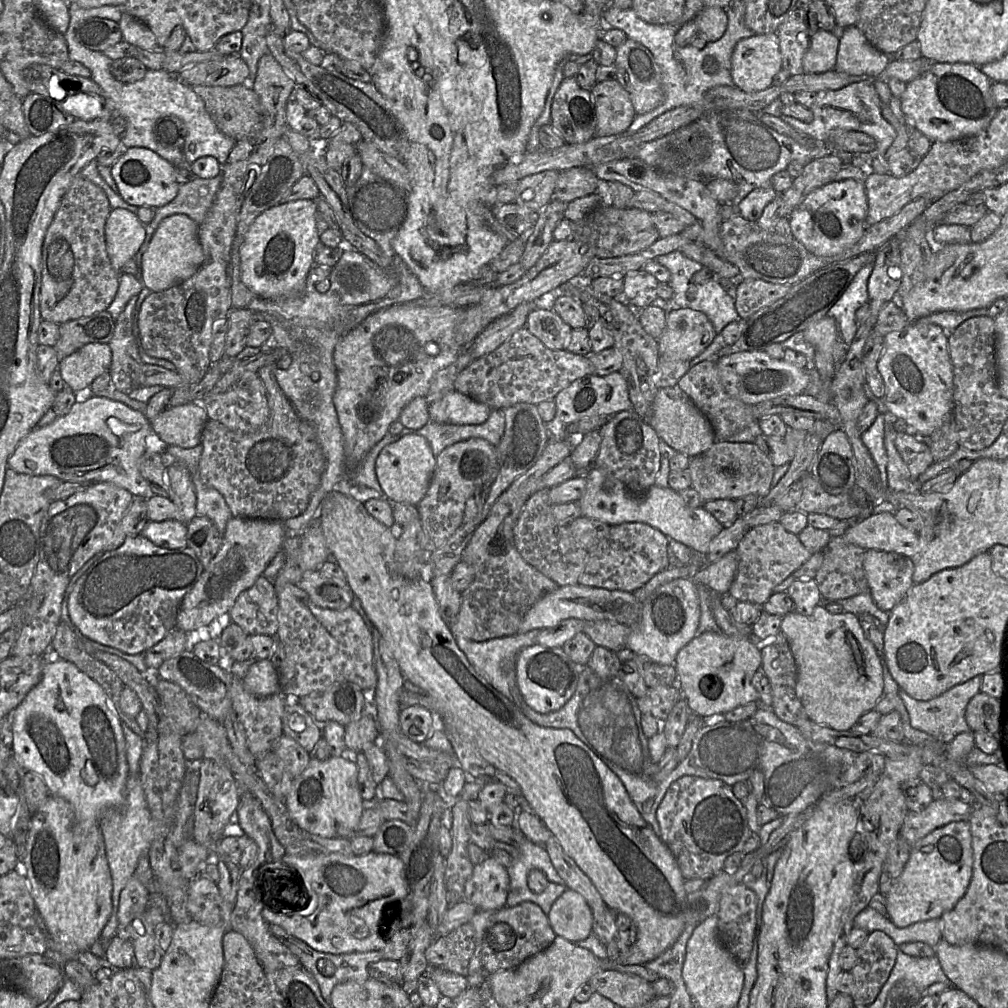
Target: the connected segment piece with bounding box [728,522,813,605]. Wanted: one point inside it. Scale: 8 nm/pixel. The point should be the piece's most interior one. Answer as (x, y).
(767, 554)

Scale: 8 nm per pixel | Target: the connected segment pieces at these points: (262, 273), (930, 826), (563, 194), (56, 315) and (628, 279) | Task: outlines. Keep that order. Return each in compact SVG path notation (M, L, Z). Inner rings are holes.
M315 200L280 203L262 212L251 224L240 248L242 282L263 299L276 299L304 291L320 241Z
M943 797L933 800L923 811L907 813L899 835L910 847L913 847L919 840L939 827L951 822L969 821L973 811L974 805L961 799Z
M573 167L559 172L553 198L568 203L595 193L599 178L589 167Z
M81 174L74 177L46 231L42 245L40 288L42 320L60 325L70 320L88 317L97 312L106 311L115 298L119 276L111 264L105 242L105 224L111 210L103 189Z
M643 270L629 271L624 275L622 298L626 305L645 308L652 305L658 297L659 282L651 274Z

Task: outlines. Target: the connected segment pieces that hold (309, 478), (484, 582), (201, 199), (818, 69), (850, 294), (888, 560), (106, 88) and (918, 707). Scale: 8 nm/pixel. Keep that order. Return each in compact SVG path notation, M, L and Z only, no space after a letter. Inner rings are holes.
M265 365L257 372L265 387L270 409L269 418L261 429L254 433L237 433L218 421L208 419L202 430L200 477L206 485L222 494L234 517L283 521L302 514L326 469L326 458L316 429L298 414L279 387L274 372L276 368L275 365Z
M550 440L537 462L518 477L497 499L487 518L475 529L461 560L475 570L474 581L461 593L459 613L450 625L452 635L478 642L516 635L528 610L558 584L529 565L514 543L514 527L541 477L571 453L570 444Z
M222 173L214 178L196 177L189 183L180 185L177 196L170 203L155 209L153 220L145 226L145 240L134 257L139 269L141 269L142 256L147 250L159 223L171 215L186 214L200 225L212 207L221 183Z
M824 29L810 35L809 48L803 56L802 66L805 74L824 73L834 70L839 38Z
M874 261L863 266L827 313L836 320L840 337L847 345L852 343L861 324L856 320L856 310L869 302L867 288L873 268Z
M866 550L863 564L874 602L891 612L914 585L913 559L895 552Z
M69 3L70 22L64 34L67 42L69 59L82 63L91 71L90 78L103 90L105 97L115 110L115 114L126 120L126 133L121 139L122 147L141 147L152 150L175 167L187 162L193 164L197 159L205 156L215 157L220 165L226 163L236 141L221 132L208 111L204 101L189 85L175 79L164 70L148 70L143 79L134 83L122 83L116 80L110 71L112 60L103 52L91 51L78 43L74 29L77 24L89 18L105 18L118 23L122 9L113 5L96 8L82 8L76 3ZM175 116L186 126L187 136L183 148L166 148L155 139L153 128L155 123L163 117Z
M977 675L970 680L956 685L943 694L927 701L914 699L900 687L898 694L903 700L909 713L911 725L915 729L926 732L937 740L948 744L958 734L971 731L971 728L965 718L966 707L969 701L981 691L982 681L983 675Z

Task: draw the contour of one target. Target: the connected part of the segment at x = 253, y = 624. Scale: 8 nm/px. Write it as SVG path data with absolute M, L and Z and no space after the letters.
M261 574L229 610L230 619L247 634L274 636L278 631L278 596L272 579Z

